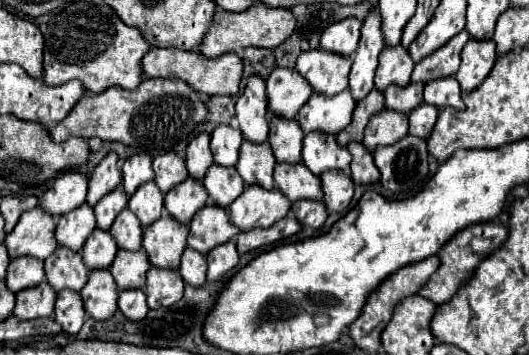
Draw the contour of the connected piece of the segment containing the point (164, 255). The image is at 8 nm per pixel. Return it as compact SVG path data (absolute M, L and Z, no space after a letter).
M164 214L150 228L144 228L142 246L148 252L150 264L176 270L180 266L180 256L186 248L186 236L188 226L174 222L170 214Z

